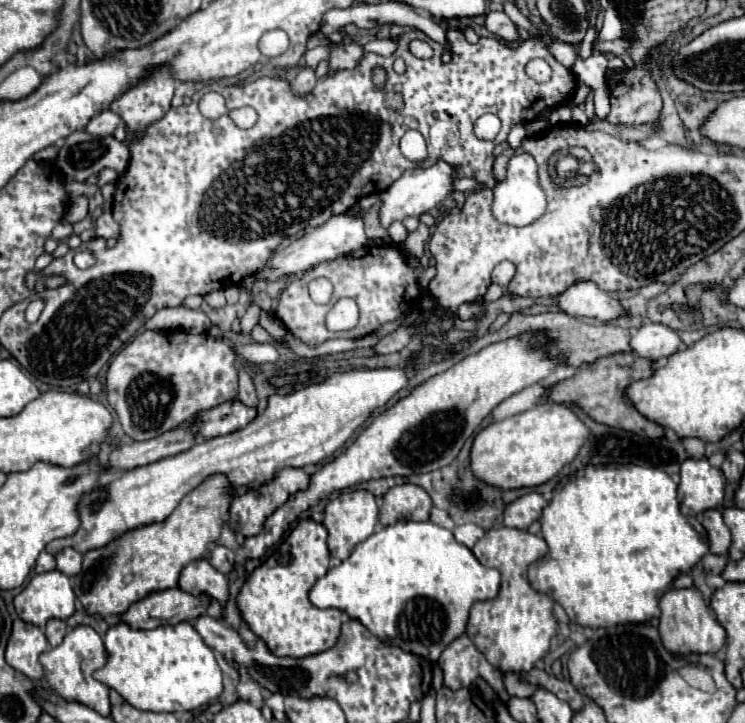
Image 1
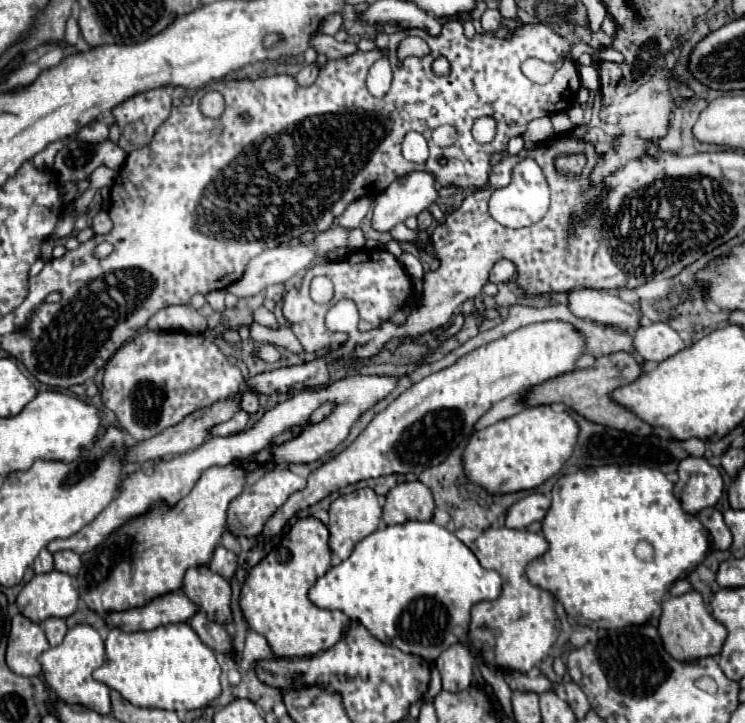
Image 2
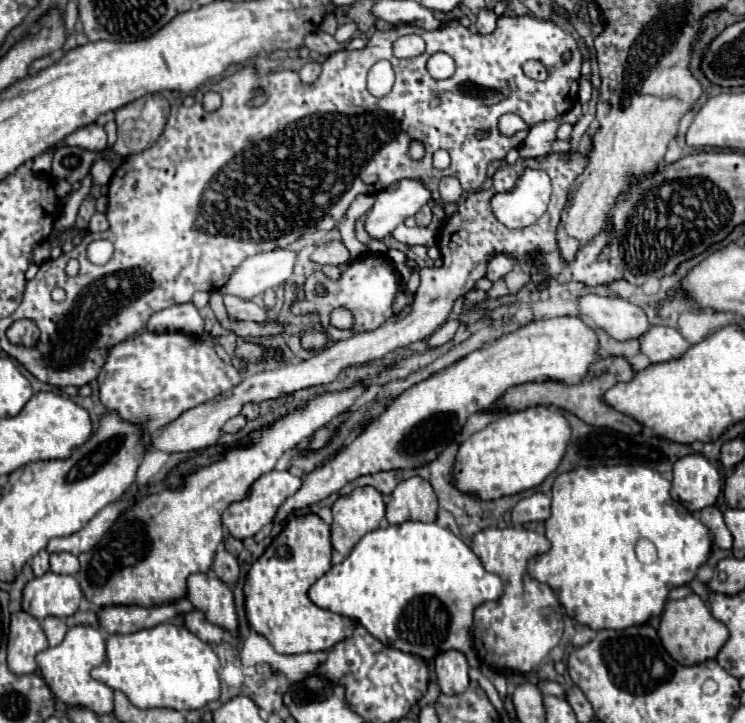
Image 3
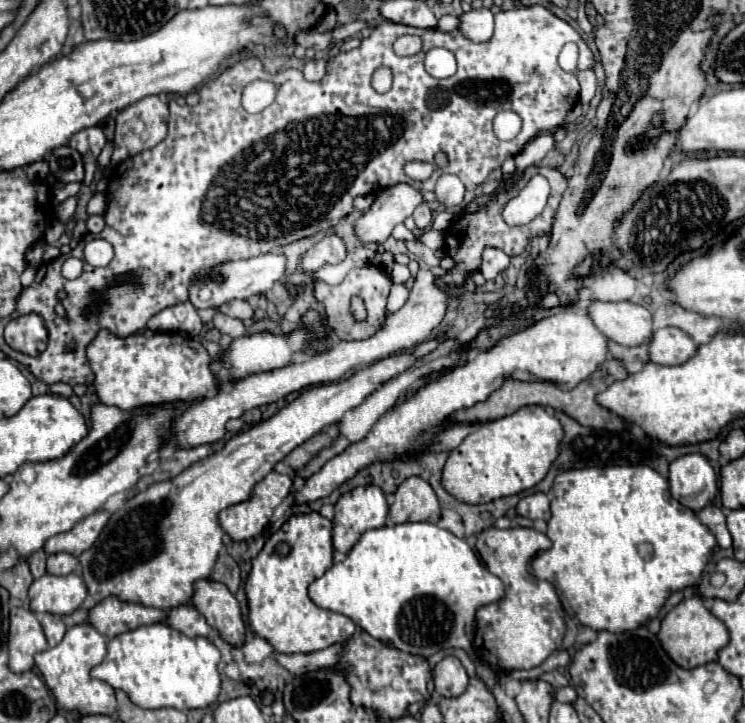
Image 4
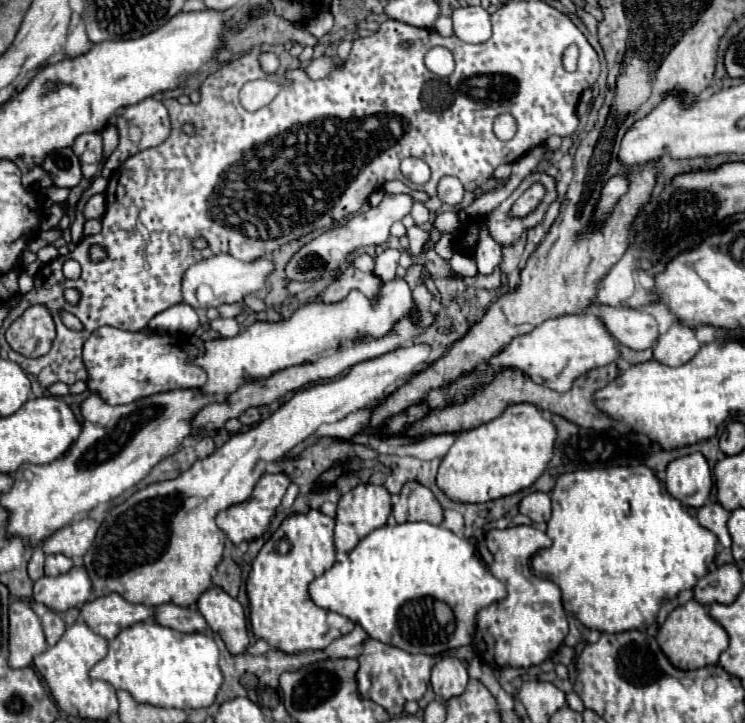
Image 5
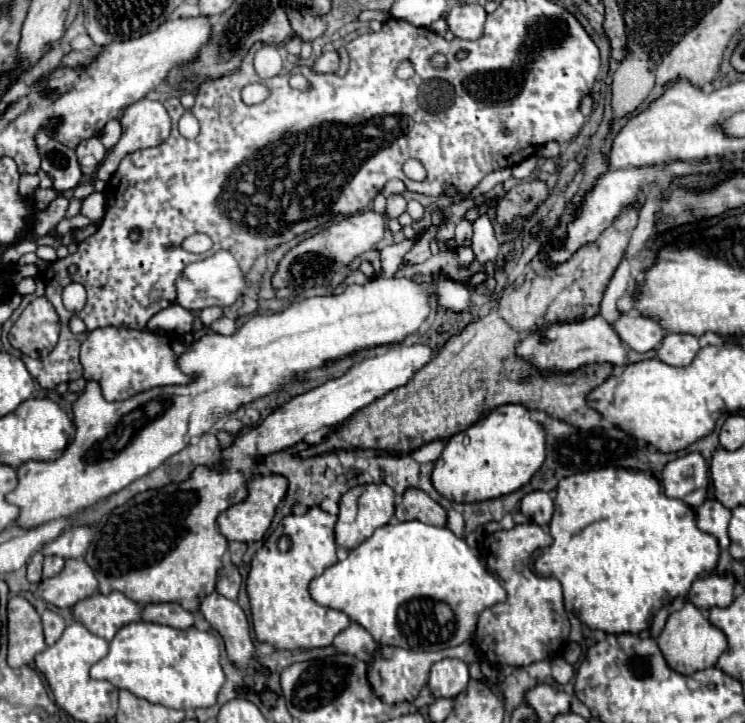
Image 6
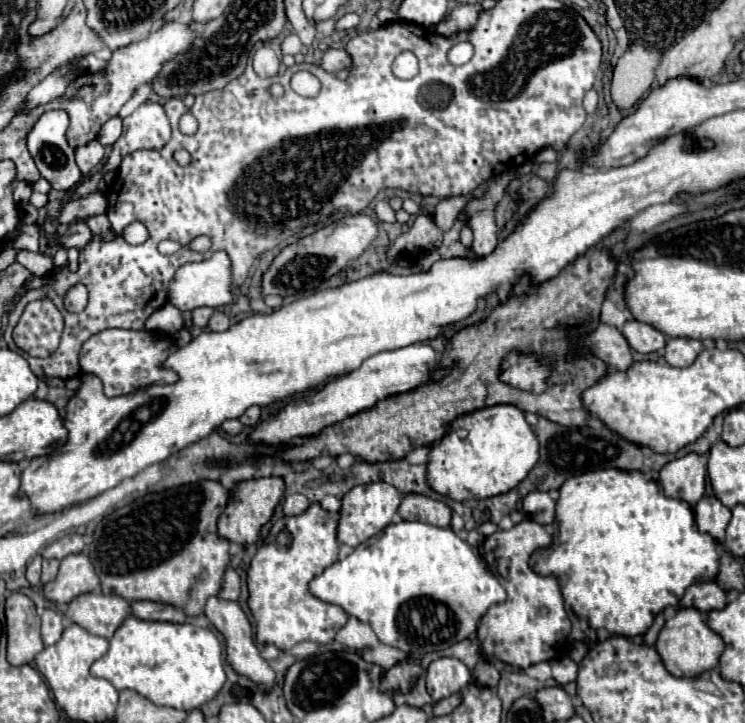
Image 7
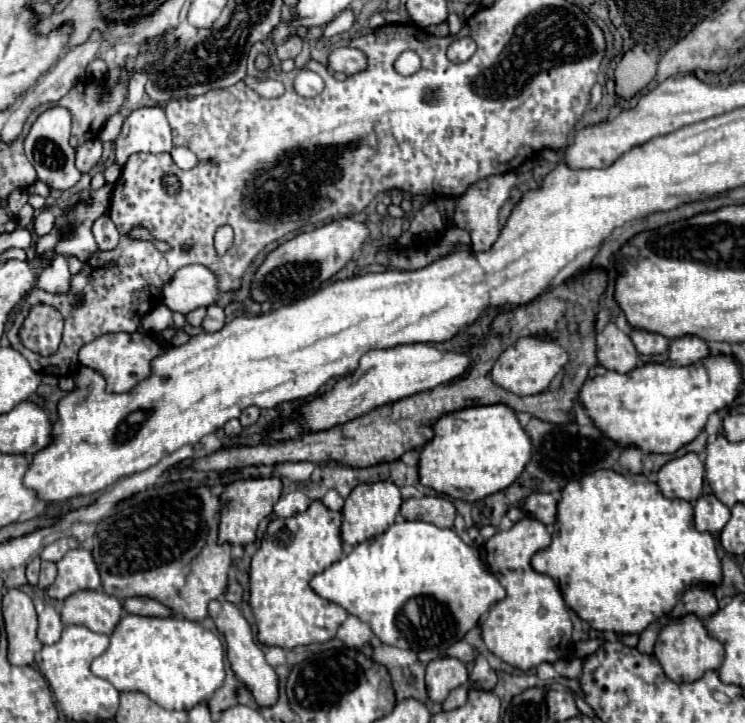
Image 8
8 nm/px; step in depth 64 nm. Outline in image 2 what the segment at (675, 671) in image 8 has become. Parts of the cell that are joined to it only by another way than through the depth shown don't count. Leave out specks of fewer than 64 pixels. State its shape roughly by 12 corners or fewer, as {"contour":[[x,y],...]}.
{"contour":[[696,590],[662,604],[658,632],[680,662],[718,656],[728,630]]}

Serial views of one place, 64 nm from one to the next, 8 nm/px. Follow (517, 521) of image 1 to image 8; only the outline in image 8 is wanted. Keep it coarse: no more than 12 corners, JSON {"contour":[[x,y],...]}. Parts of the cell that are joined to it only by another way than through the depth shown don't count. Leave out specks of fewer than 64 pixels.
{"contour":[[552,494],[526,498],[526,514],[550,526],[556,520]]}

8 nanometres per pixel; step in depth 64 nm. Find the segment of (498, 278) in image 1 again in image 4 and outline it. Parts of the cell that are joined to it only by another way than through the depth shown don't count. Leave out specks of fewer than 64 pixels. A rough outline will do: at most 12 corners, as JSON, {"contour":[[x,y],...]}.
{"contour":[[484,248],[480,274],[492,280],[510,258],[500,248]]}

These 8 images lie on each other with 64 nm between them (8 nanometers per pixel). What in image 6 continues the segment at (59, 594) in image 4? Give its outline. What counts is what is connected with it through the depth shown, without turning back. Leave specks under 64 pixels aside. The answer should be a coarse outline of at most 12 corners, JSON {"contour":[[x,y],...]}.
{"contour":[[68,558],[60,574],[36,594],[72,608],[96,594],[98,580],[86,560]]}

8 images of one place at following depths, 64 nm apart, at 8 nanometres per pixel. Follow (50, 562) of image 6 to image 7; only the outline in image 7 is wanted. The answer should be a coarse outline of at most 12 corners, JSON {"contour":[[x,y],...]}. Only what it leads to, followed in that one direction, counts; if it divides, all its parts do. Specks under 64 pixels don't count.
{"contour":[[58,560],[42,562],[42,578],[46,584],[58,574]]}

